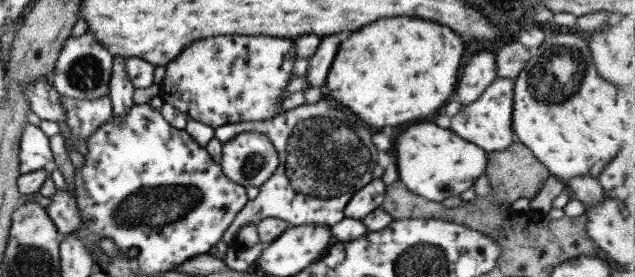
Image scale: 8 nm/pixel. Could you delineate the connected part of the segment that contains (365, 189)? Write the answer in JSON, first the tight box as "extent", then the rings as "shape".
{"extent":[346,179,387,219],"shape":[[[372,179],[369,185],[364,185],[346,205],[347,218],[363,219],[375,211],[386,198],[387,188],[381,179]]]}

